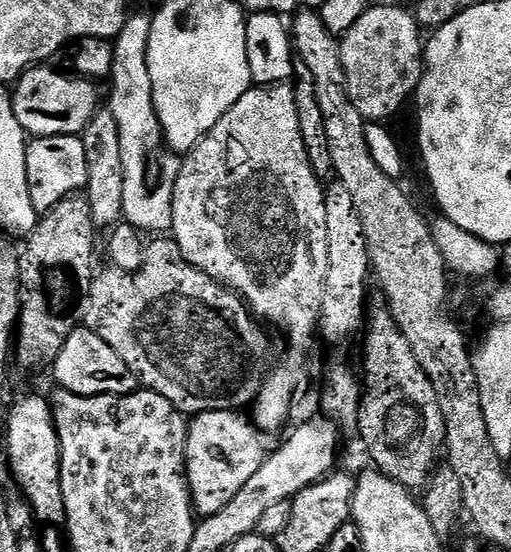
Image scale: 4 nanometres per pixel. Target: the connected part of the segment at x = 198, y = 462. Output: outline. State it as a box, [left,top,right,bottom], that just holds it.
[184,410,266,516]

